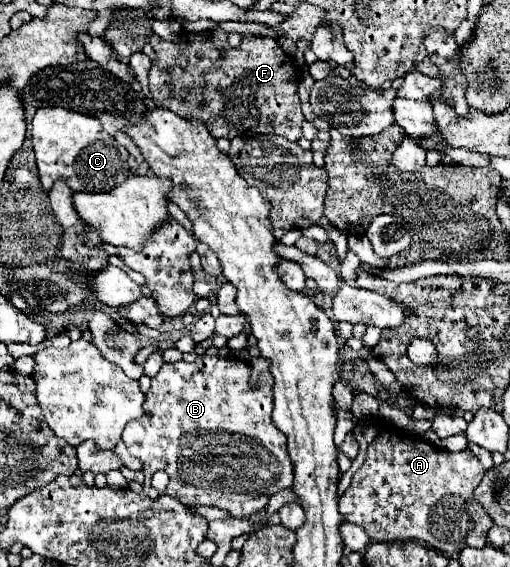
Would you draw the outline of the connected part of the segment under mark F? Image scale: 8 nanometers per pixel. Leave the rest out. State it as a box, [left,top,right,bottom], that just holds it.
[149,28,301,142]

